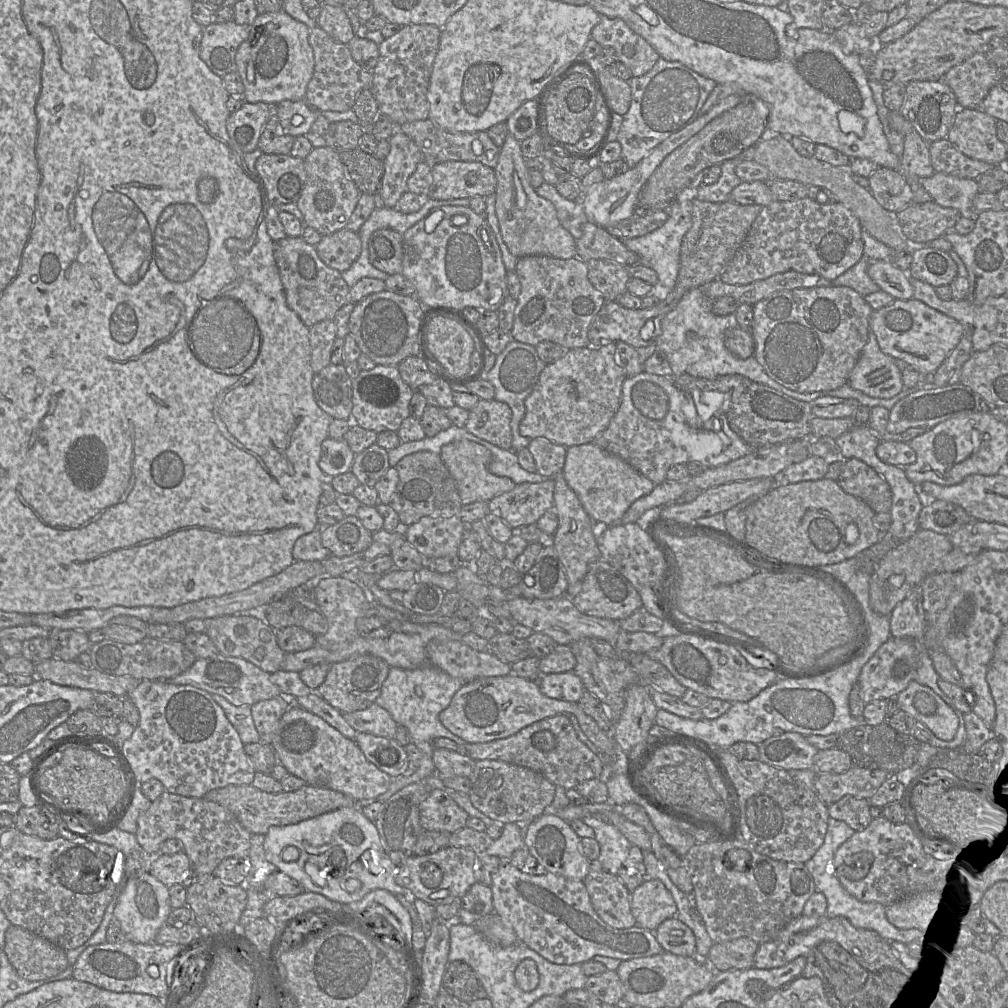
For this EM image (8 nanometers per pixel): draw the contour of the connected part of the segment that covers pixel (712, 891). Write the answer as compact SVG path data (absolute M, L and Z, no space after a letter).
M742 838L696 843L682 857L694 886L692 901L714 943L748 937L758 943L773 941L792 920L803 914L808 899L817 891L805 863L774 860L757 852Z

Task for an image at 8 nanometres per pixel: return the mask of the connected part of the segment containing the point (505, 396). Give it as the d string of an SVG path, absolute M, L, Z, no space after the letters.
M512 340L501 353L496 355L496 362L493 368L488 373L485 373L485 378L495 388L494 399L507 403L512 410L510 425L513 438L511 449L515 452L522 448L528 448L531 441L530 438L520 434L519 426L525 415L525 399L532 392L546 365L538 356L535 346Z

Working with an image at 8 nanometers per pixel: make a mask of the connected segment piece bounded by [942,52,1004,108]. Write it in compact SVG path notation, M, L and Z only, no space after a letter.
M977 52L952 67L942 80L955 94L959 108L981 108L989 90L1003 77L1003 70L988 61L986 52Z

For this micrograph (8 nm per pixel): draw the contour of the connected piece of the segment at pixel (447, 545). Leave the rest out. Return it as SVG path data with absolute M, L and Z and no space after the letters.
M458 515L422 517L403 530L405 539L424 557L458 556L458 548L467 525Z

